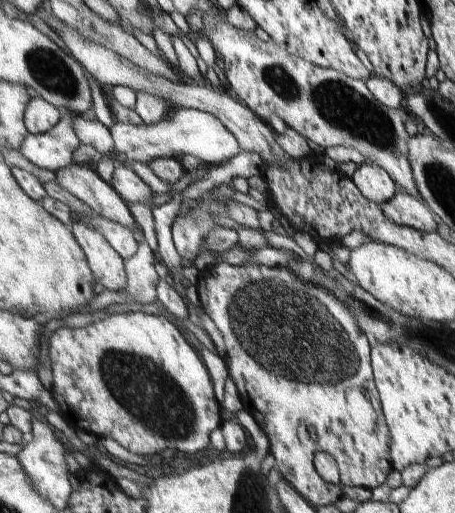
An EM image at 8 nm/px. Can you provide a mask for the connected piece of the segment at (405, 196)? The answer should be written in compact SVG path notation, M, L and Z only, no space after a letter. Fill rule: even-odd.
M393 193L393 197L381 205L381 211L397 225L425 233L437 231L437 217L419 197L413 197L409 193Z

